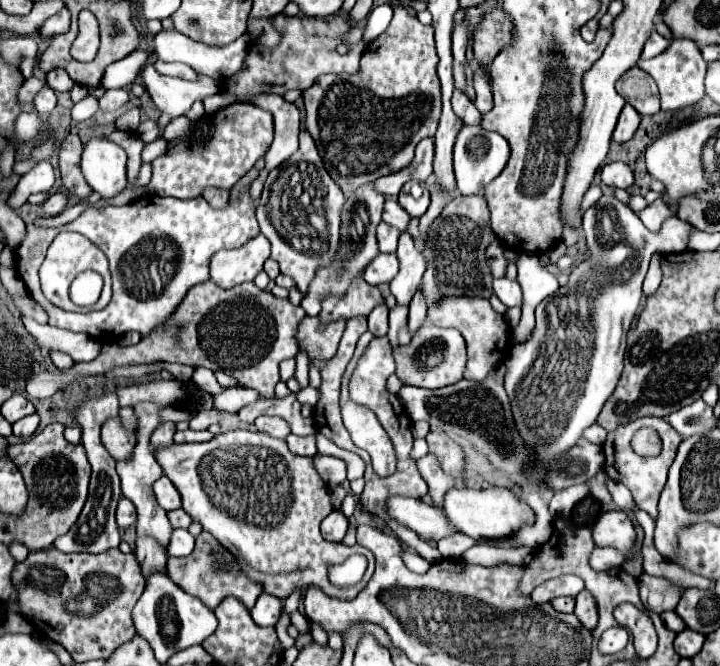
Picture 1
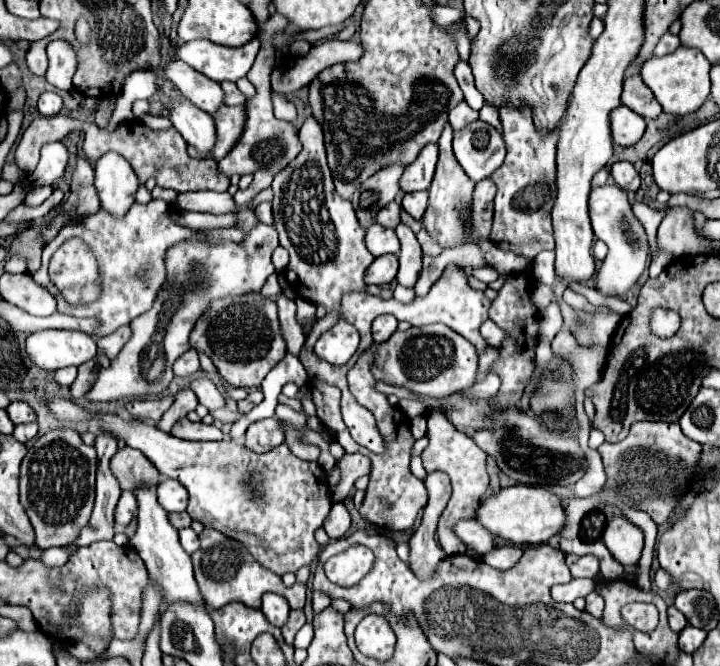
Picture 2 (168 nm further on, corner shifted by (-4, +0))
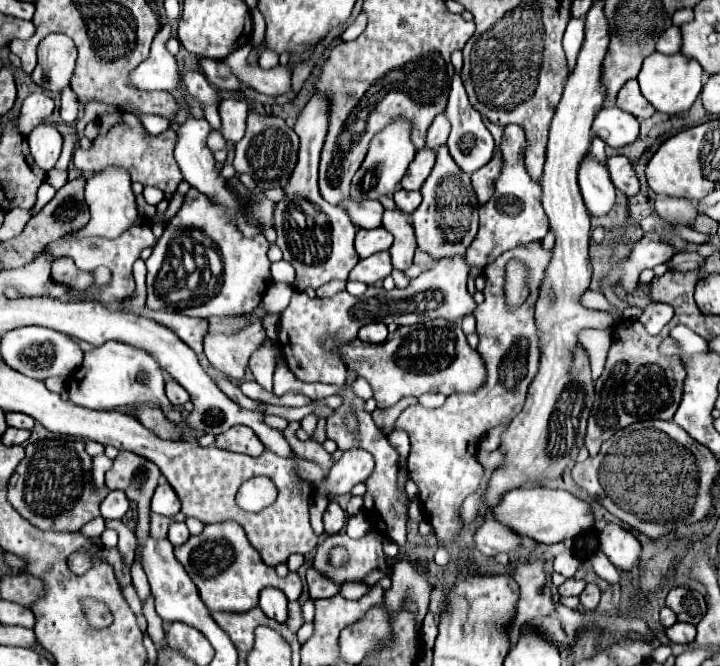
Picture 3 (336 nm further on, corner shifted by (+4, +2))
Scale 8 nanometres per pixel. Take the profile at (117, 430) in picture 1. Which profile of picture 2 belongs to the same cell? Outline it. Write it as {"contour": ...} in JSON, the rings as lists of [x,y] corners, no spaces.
{"contour":[[[123,447],[115,453],[115,457],[111,459],[111,471],[117,477],[121,487],[129,487],[129,491],[137,491],[135,487],[157,487],[161,481],[161,473],[153,467],[153,463],[149,463],[149,459],[145,459],[145,455],[137,449],[129,449]]]}

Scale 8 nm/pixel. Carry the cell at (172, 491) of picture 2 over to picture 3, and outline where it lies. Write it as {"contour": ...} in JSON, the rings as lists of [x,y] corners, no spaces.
{"contour":[[[159,483],[159,487],[155,489],[155,495],[151,499],[151,511],[157,515],[165,515],[165,517],[173,517],[177,515],[181,509],[179,497],[173,491],[173,487],[169,483]]]}

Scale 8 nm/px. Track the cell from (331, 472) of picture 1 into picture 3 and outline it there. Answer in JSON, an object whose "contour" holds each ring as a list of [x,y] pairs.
{"contour":[[[349,449],[343,457],[333,465],[327,479],[319,487],[321,495],[337,497],[351,491],[353,485],[363,483],[373,473],[373,457],[363,449]]]}

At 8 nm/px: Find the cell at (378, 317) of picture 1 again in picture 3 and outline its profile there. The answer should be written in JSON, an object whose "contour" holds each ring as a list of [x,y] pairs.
{"contour":[[[383,321],[367,323],[359,329],[359,339],[369,343],[383,343],[387,339],[387,325]]]}

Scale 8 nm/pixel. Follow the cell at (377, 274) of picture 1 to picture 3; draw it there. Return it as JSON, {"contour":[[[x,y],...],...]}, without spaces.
{"contour":[[[381,251],[367,259],[361,259],[349,273],[349,279],[361,281],[367,285],[375,285],[377,281],[383,281],[387,275],[391,275],[391,271],[393,271],[393,267],[391,267],[391,259],[389,259],[389,251]]]}

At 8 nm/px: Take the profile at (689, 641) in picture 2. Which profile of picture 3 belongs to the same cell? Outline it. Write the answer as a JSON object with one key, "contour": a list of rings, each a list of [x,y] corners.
{"contour":[[[675,623],[671,625],[667,631],[667,637],[671,643],[679,643],[679,645],[687,645],[695,639],[695,625],[685,625],[685,623]]]}

